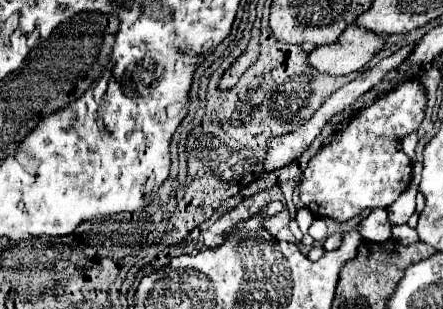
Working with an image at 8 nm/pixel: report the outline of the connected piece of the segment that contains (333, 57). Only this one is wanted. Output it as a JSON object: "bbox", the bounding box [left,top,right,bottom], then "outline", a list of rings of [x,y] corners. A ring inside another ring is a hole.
{"bbox":[309,23,385,75],"outline":[[[355,23],[347,27],[343,39],[321,45],[309,53],[309,63],[327,75],[349,75],[361,71],[385,45],[385,39]]]}

